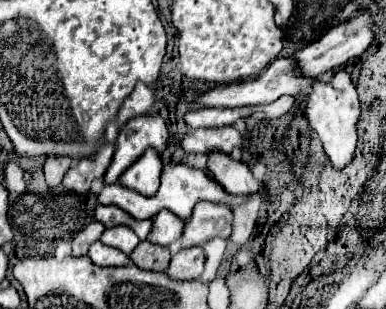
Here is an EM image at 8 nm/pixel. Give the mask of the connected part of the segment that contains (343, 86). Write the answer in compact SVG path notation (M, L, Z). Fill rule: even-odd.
M337 69L333 71L331 77L321 77L313 81L311 93L305 105L305 115L311 129L319 135L331 165L335 169L343 169L353 159L353 153L357 147L357 121L361 115L355 85L345 69Z

